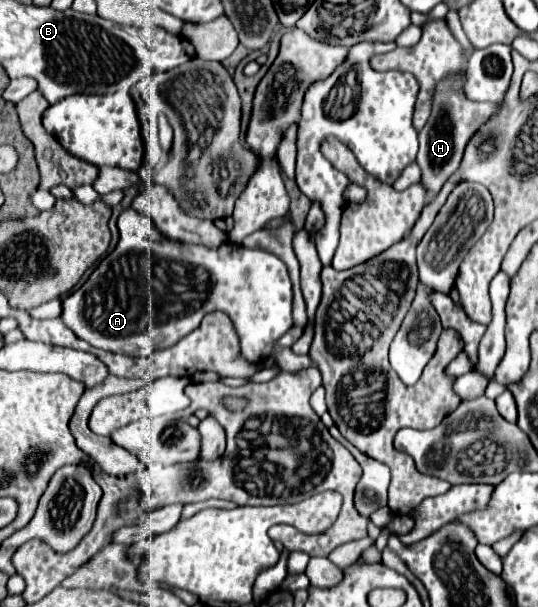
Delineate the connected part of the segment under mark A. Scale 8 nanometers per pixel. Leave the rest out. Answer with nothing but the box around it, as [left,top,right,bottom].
[61,208,293,362]

